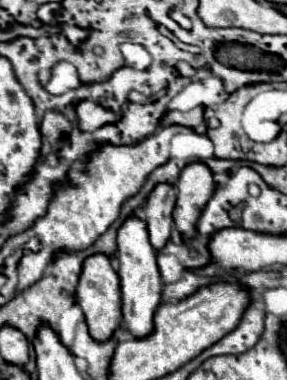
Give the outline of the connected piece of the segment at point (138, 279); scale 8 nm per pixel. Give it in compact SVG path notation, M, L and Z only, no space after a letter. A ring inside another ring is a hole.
M136 214L126 218L126 222L118 230L118 252L120 252L120 286L122 286L122 312L124 312L124 326L126 330L136 336L148 336L152 332L152 316L154 310L160 306L160 292L162 292L162 278L156 264L156 250L150 244L146 222L140 220Z

